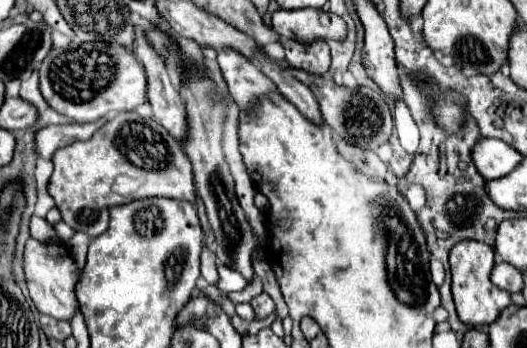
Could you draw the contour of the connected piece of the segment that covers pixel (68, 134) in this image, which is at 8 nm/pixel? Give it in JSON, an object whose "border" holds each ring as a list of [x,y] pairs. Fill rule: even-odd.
{"border":[[[105,118],[93,124],[61,124],[61,126],[51,124],[51,126],[39,128],[35,132],[35,152],[43,160],[51,160],[55,150],[69,146],[71,142],[77,142],[77,140],[87,140],[101,124],[105,124]]]}

